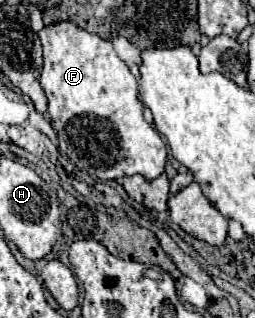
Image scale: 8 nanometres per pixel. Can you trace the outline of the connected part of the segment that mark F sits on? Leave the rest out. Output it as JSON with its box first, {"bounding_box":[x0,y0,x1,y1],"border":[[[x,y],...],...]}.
{"bounding_box":[39,22,167,180],"border":[[[71,22],[45,26],[39,38],[45,60],[41,86],[49,100],[59,150],[99,180],[135,174],[153,180],[163,174],[167,164],[165,144],[159,132],[145,122],[143,102],[137,98],[137,78],[115,54],[111,42]]]}

